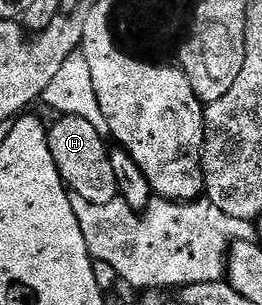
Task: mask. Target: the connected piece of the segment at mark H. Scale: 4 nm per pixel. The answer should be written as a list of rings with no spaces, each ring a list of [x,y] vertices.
[[[59,116],[57,120],[58,122],[54,126],[51,124],[48,129],[50,150],[67,190],[80,195],[80,199],[88,199],[88,203],[93,205],[119,200],[115,172],[112,171],[109,158],[111,150],[106,147],[107,138],[104,133],[96,131],[85,119]]]

